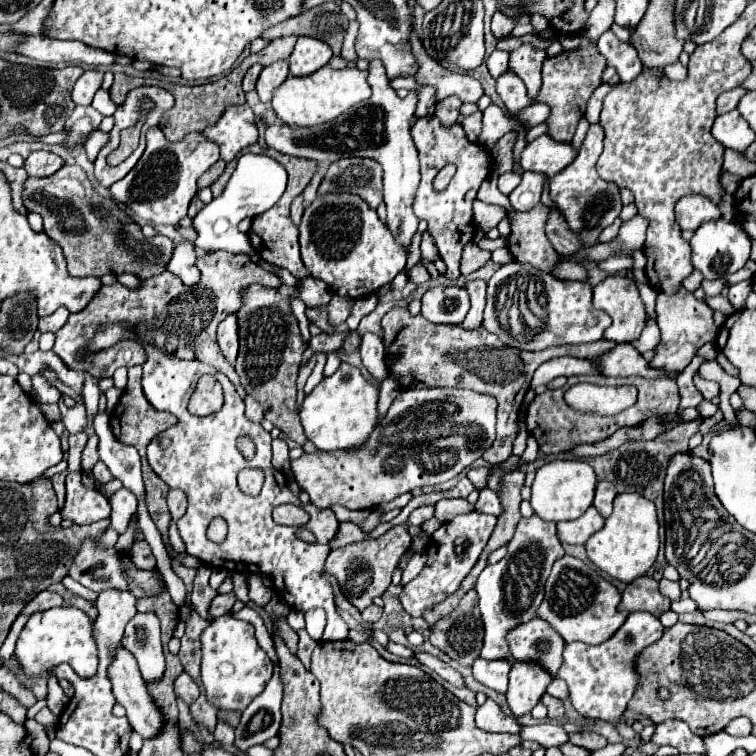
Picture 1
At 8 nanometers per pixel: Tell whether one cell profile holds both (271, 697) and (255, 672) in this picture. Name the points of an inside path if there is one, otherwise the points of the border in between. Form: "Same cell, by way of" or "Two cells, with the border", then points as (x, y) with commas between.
Two cells, with the border (241, 714), (245, 712), (251, 701), (265, 690), (267, 683), (272, 677), (273, 663)

